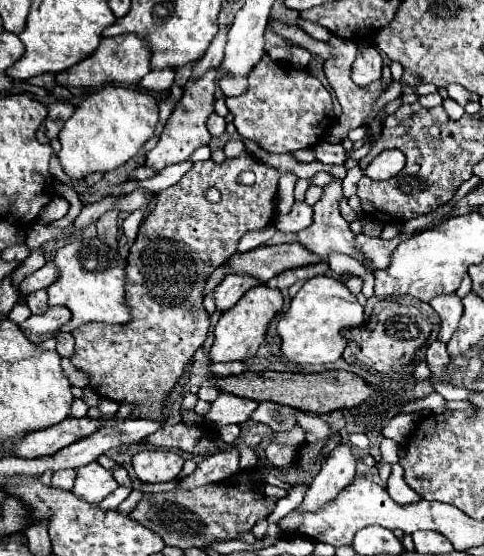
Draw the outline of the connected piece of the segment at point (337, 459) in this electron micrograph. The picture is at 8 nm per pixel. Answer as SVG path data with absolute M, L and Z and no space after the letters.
M338 444L324 460L322 470L314 476L310 490L304 496L304 510L314 512L332 500L356 476L356 456L348 444Z

